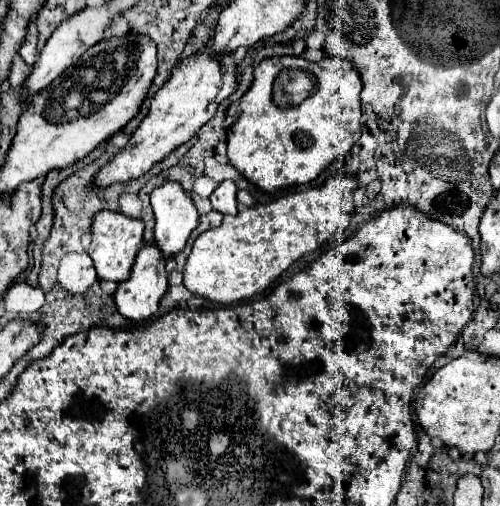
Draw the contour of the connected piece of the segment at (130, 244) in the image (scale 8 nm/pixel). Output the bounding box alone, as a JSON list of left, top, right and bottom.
[89,212,145,282]

